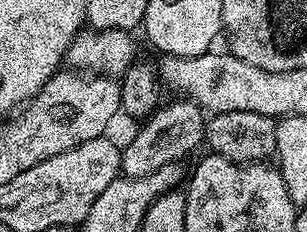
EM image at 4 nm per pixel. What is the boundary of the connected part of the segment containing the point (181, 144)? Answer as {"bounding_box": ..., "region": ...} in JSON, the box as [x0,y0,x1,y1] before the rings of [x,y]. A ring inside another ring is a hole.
{"bounding_box":[121,97,207,179],"region":[[[178,97],[175,103],[167,102],[161,106],[153,115],[149,116],[141,124],[142,127],[130,139],[130,144],[122,147],[122,169],[121,174],[127,179],[135,179],[136,177],[148,177],[152,173],[156,173],[156,169],[164,169],[164,165],[176,163],[185,160],[185,155],[190,155],[198,146],[202,147],[205,140],[205,129],[207,116],[197,103],[186,97]]]}

